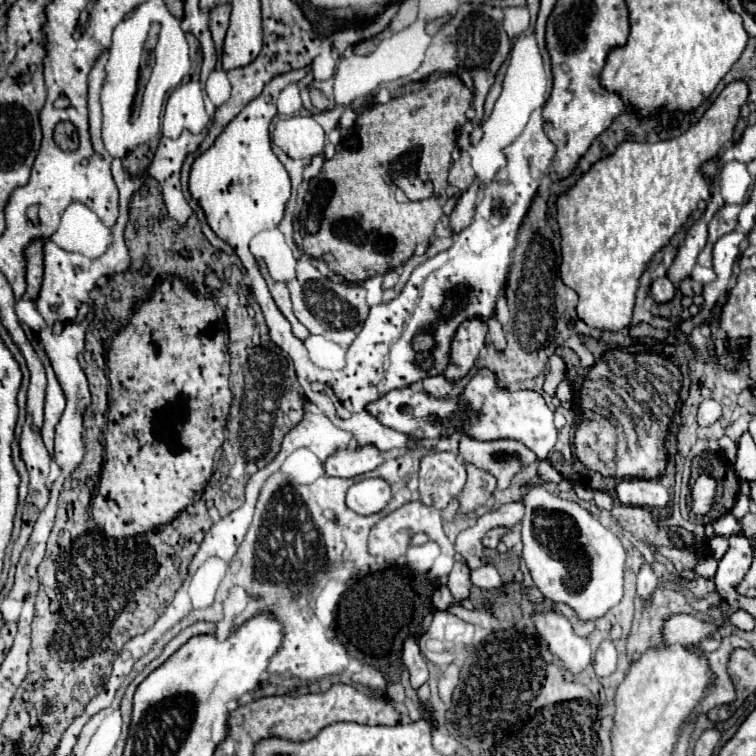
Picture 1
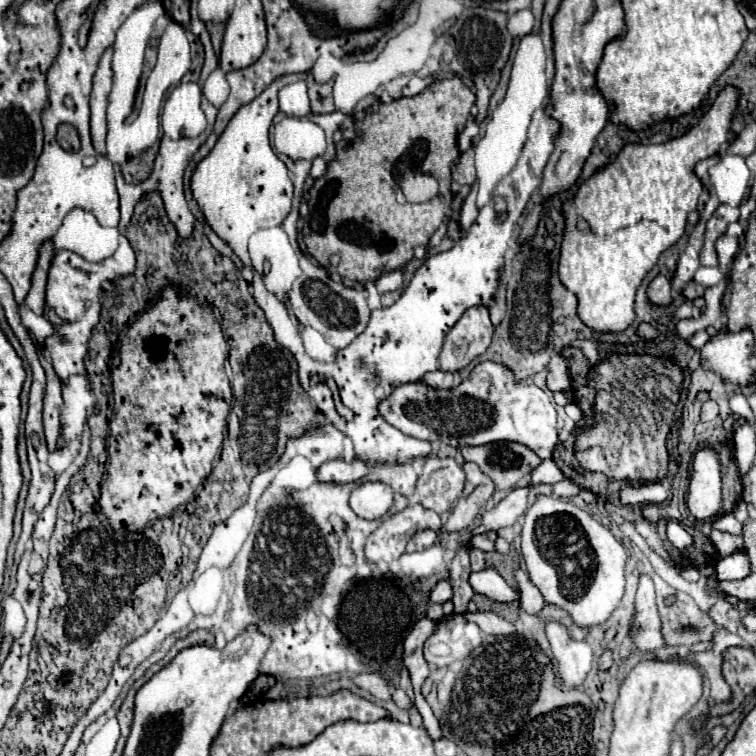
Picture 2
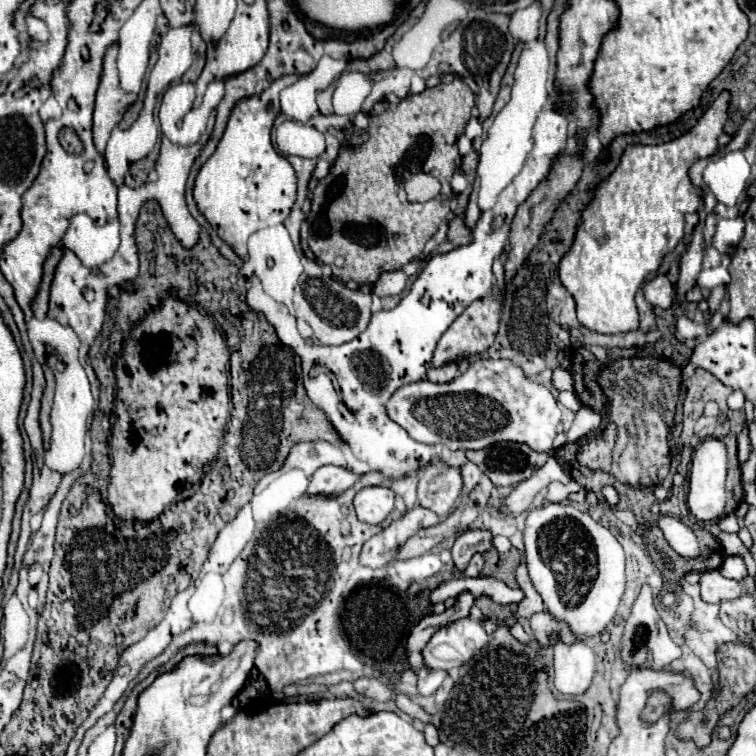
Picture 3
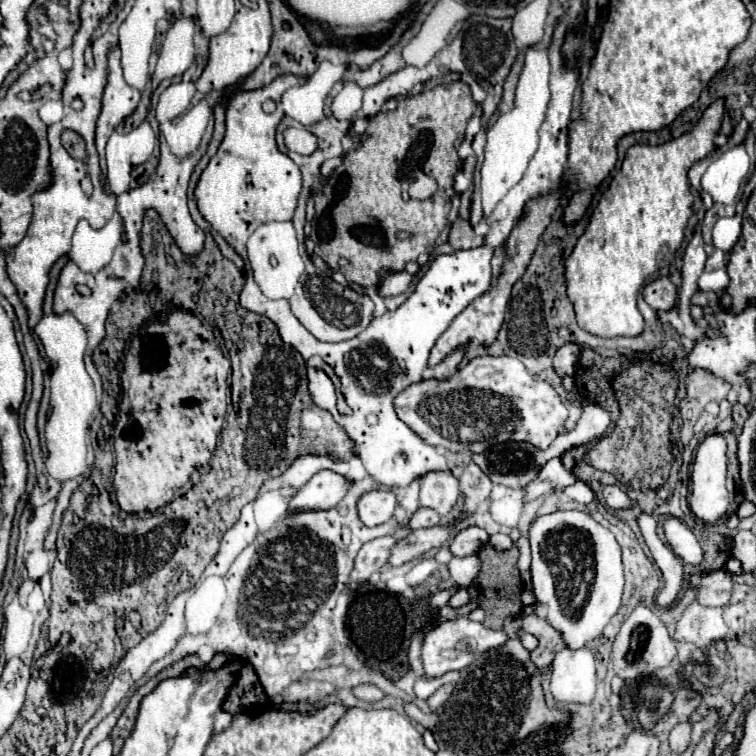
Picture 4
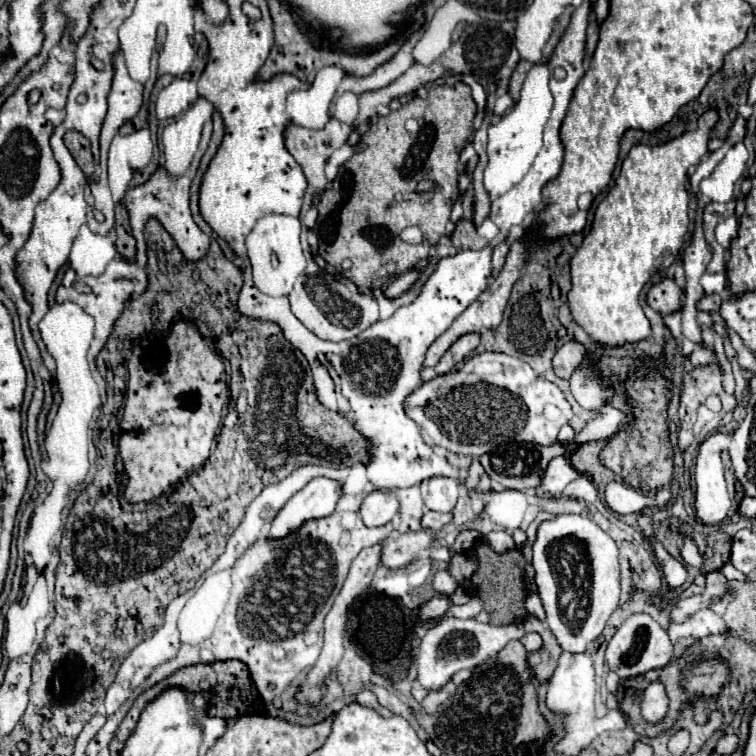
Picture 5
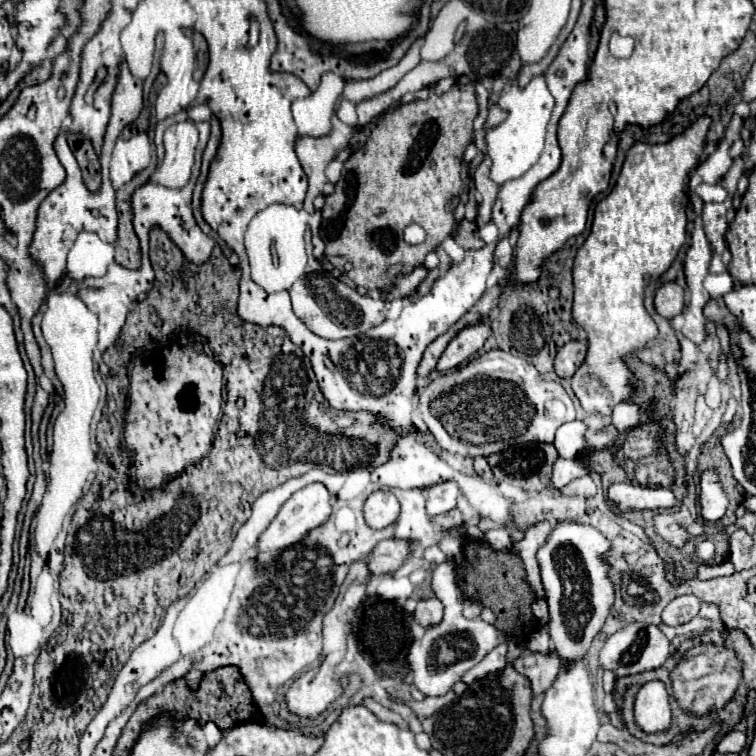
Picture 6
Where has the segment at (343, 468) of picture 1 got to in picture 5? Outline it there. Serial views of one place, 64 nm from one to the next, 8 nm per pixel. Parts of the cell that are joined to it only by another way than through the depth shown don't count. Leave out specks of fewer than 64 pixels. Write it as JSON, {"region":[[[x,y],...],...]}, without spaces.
{"region":[[[314,478],[302,490],[298,490],[278,512],[268,532],[270,540],[282,540],[284,536],[300,530],[308,520],[320,520],[334,512],[342,488],[330,478]]]}

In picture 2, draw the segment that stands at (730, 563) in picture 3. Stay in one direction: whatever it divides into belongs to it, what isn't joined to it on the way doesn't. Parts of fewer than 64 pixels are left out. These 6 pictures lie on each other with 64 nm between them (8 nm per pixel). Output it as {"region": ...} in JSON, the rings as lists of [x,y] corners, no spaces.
{"region":[[[744,550],[734,552],[716,564],[718,580],[740,580],[748,576],[748,572],[750,572],[750,560]]]}

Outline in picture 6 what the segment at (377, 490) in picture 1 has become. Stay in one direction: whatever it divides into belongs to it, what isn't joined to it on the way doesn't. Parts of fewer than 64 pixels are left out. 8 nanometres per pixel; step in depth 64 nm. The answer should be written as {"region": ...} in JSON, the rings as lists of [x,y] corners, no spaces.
{"region":[[[388,490],[374,492],[364,504],[366,524],[374,530],[382,530],[382,528],[394,524],[398,520],[398,516],[400,516],[400,504],[398,504],[396,496]]]}

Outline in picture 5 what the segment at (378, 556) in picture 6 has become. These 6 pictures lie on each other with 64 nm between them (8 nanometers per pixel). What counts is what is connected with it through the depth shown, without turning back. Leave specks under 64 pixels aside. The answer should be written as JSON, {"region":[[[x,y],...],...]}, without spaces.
{"region":[[[430,530],[402,534],[398,538],[388,538],[382,542],[380,564],[390,570],[402,568],[408,562],[412,562],[416,556],[420,556],[424,552],[424,548],[430,548],[430,542],[432,542]]]}

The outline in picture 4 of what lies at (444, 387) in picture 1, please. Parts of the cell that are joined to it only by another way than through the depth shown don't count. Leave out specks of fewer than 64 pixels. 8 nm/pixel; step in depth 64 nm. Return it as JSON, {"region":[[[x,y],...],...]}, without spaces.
{"region":[[[464,344],[464,346],[458,346],[454,352],[450,352],[450,354],[434,368],[434,378],[438,378],[438,380],[450,378],[450,376],[458,370],[458,364],[460,364],[460,360],[464,358],[466,348],[468,348],[468,346]]]}

